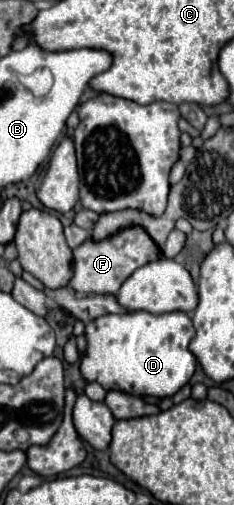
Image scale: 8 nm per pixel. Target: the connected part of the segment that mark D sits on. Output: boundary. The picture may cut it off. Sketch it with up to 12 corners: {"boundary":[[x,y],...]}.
{"boundary":[[183,311],[85,325],[87,383],[173,397],[195,373]]}

